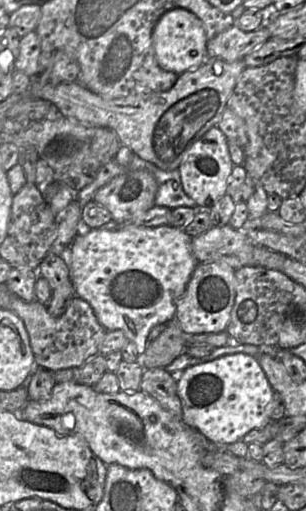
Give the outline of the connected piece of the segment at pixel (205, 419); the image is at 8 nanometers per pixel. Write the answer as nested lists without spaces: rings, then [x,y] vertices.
[[[235,353],[211,362],[191,366],[177,375],[177,394],[182,405],[182,421],[197,430],[218,447],[241,440],[249,431],[266,426],[271,421],[274,390],[259,361],[252,355]]]

